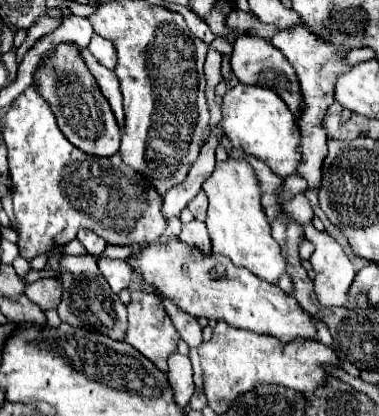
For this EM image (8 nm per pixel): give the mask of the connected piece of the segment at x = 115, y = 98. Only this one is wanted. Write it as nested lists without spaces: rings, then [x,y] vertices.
[[[80,49],[80,51],[82,51],[82,57],[84,57],[88,69],[90,69],[92,75],[96,77],[96,81],[98,81],[98,85],[100,85],[100,89],[102,89],[102,95],[108,99],[108,103],[110,103],[110,107],[112,107],[116,119],[118,119],[118,125],[124,127],[124,111],[122,111],[120,81],[116,79],[116,73],[110,71],[110,69],[106,69],[106,67],[102,67],[102,65],[90,55],[88,49]]]

